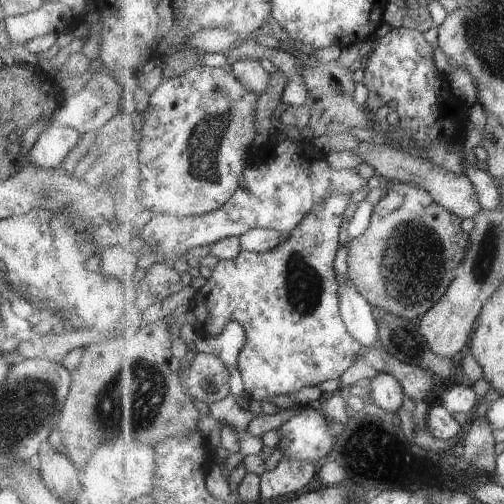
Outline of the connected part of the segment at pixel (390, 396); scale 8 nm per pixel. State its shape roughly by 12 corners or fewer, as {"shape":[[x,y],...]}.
{"shape":[[381,371],[364,385],[387,412],[403,406],[403,385]]}

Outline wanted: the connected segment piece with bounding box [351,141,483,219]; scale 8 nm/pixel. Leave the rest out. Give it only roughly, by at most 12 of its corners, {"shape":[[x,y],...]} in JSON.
{"shape":[[389,145],[353,150],[383,180],[431,193],[459,218],[483,208],[467,176]]}

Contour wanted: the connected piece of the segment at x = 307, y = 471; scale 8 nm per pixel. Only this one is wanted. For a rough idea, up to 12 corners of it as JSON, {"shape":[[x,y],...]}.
{"shape":[[282,458],[260,476],[262,500],[301,492],[317,474]]}

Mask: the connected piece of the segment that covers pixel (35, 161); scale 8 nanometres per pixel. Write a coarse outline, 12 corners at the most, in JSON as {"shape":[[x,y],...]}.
{"shape":[[47,124],[28,151],[40,169],[59,167],[80,132]]}

